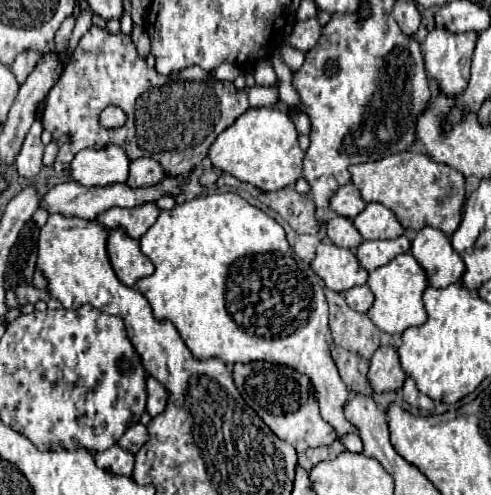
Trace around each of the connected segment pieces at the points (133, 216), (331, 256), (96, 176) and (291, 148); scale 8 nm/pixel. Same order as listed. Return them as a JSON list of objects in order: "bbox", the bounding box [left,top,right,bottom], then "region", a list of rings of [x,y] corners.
[{"bbox":[96,204,160,240],"region":[[[144,204],[136,208],[112,208],[96,218],[96,222],[106,224],[110,230],[122,228],[130,238],[138,240],[146,230],[156,222],[160,210],[156,210],[156,204]]]},{"bbox":[312,240,368,292],"region":[[[324,240],[312,262],[316,274],[334,292],[346,292],[354,286],[362,286],[368,280],[368,272],[360,266],[352,250],[340,248],[330,240]]]},{"bbox":[72,144,130,186],"region":[[[108,144],[100,150],[84,148],[72,160],[72,178],[82,186],[108,186],[126,182],[130,172],[130,158],[124,148]]]},{"bbox":[208,108,304,192],"region":[[[250,108],[228,130],[224,130],[208,152],[212,164],[234,178],[264,192],[292,186],[302,176],[304,150],[298,144],[298,130],[288,112],[278,108]]]}]

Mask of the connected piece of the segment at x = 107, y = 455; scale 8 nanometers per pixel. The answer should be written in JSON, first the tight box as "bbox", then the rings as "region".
{"bbox":[94,444,134,476],"region":[[[118,444],[104,450],[104,452],[94,454],[94,460],[96,460],[98,468],[104,468],[104,470],[118,474],[118,476],[130,476],[134,470],[134,454],[120,448]]]}

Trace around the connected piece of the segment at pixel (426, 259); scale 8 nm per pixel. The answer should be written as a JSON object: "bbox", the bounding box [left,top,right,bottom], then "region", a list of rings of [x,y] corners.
{"bbox":[410,226,466,288],"region":[[[426,226],[416,234],[410,254],[424,266],[428,282],[434,288],[456,284],[466,272],[466,264],[452,248],[450,238],[432,226]]]}

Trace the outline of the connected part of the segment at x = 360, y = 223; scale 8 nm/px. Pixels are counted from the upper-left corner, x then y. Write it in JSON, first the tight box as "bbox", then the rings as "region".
{"bbox":[354,204,406,240],"region":[[[368,204],[364,212],[360,212],[354,218],[354,226],[358,228],[364,240],[398,238],[406,232],[406,228],[400,224],[396,214],[382,204]]]}

